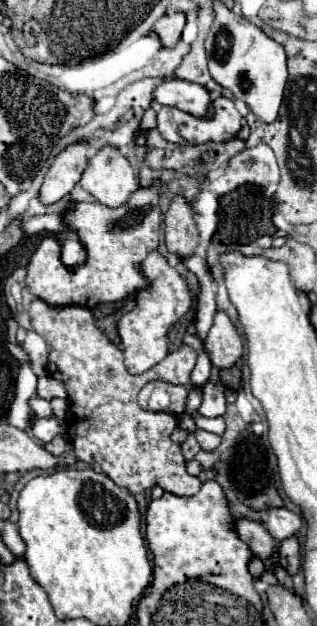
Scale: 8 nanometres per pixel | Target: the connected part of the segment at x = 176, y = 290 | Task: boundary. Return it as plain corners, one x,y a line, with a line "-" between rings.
153,250
141,262
141,270
143,270
145,278
149,280
149,288
137,290
137,306
119,320
119,336
123,342
125,366
131,374
143,374
149,368
153,368
153,364
157,364
165,358
169,330
193,306
193,296
187,288
185,278
177,270
173,270
157,250

